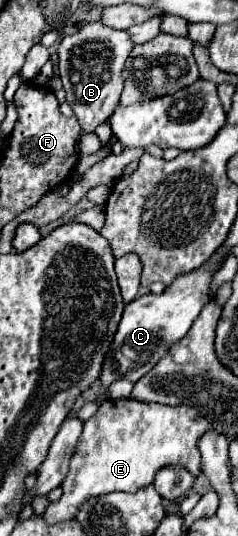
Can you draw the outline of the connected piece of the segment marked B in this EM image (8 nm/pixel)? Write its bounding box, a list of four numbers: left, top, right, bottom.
[58,23,132,133]

